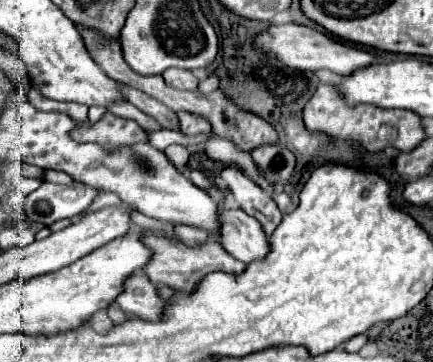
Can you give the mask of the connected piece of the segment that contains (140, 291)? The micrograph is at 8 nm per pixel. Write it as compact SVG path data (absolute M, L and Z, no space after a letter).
M136 270L126 278L124 290L116 296L116 304L126 312L144 320L158 320L164 308L164 300L158 298L158 290L142 270Z

